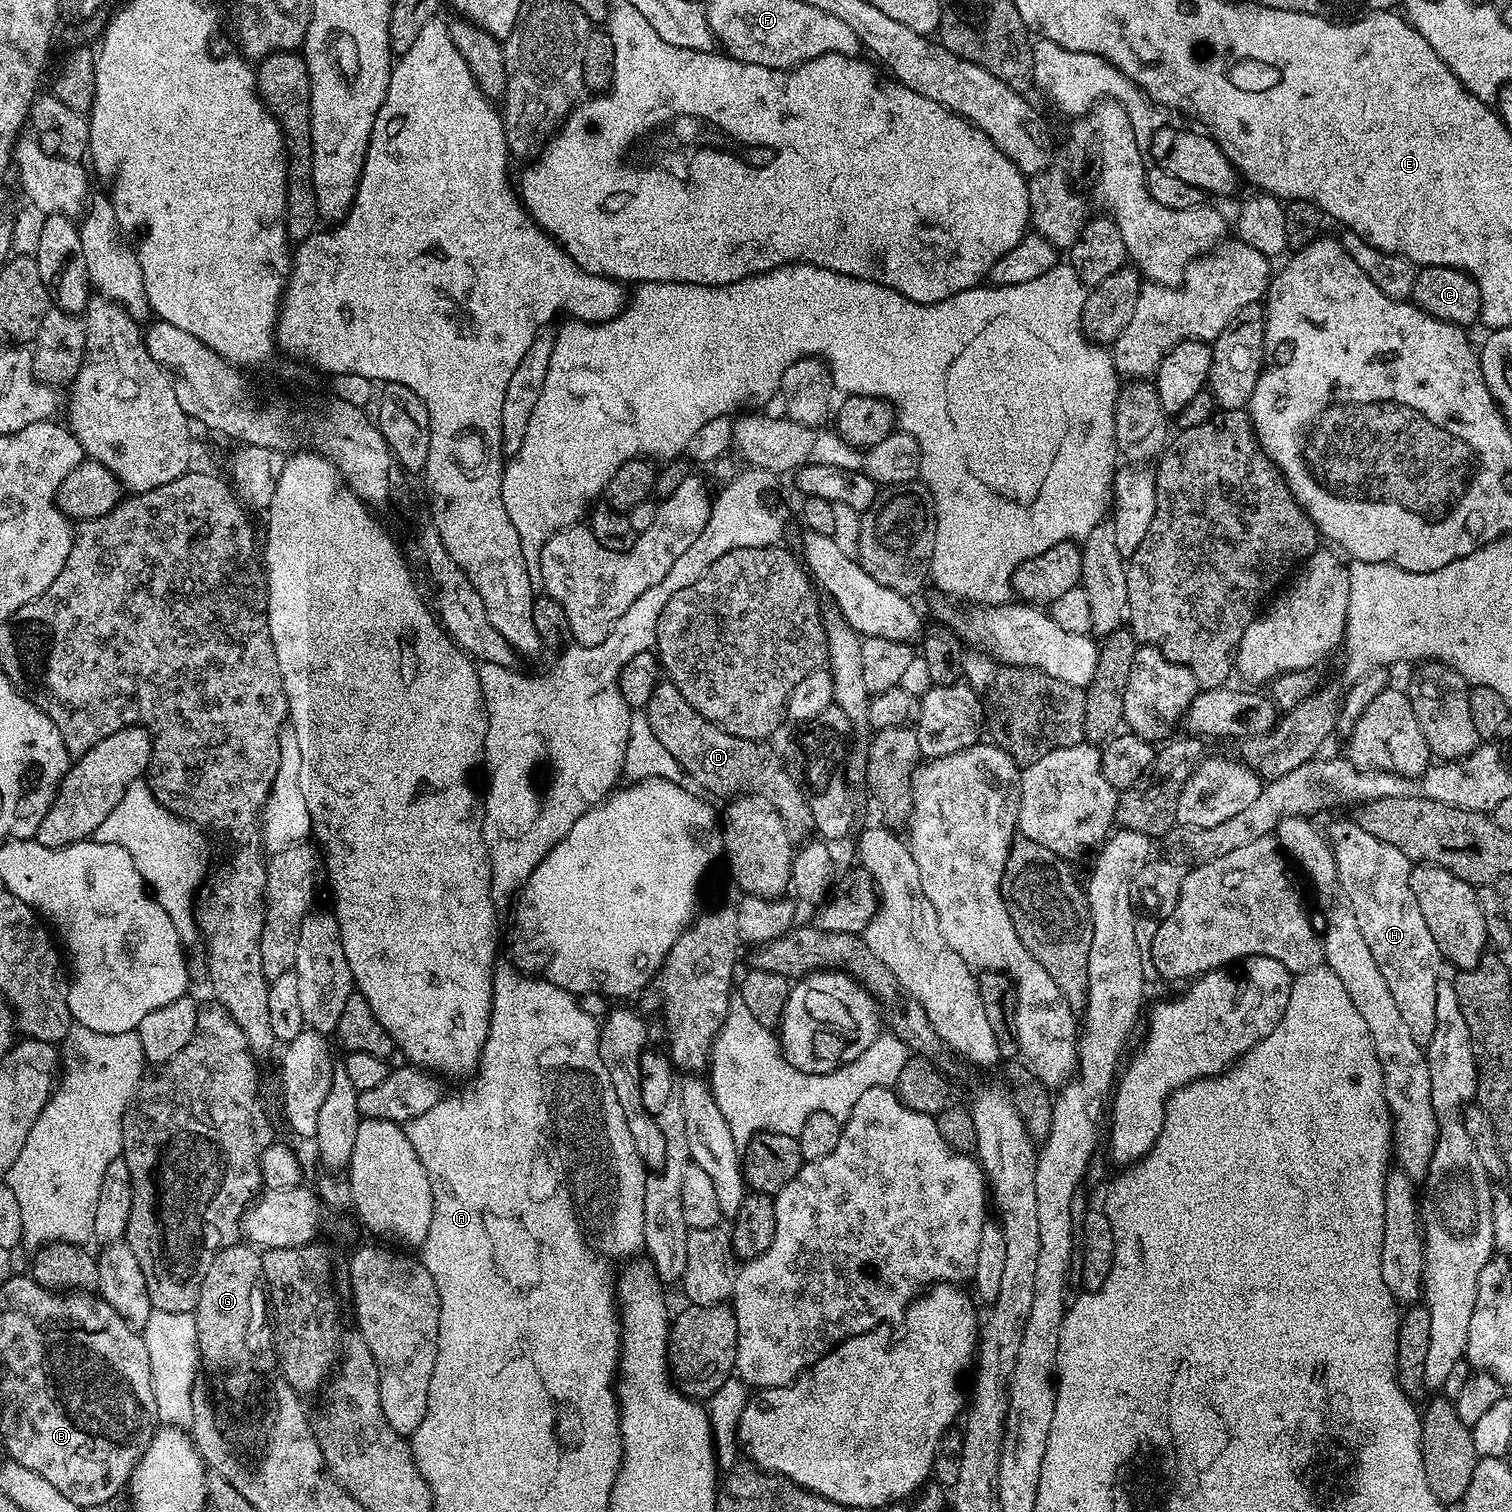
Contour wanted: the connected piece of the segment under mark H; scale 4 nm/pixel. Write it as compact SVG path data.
M1355 822L1334 825L1332 836L1330 832L1330 843L1336 859L1339 887L1342 892L1344 888L1348 895L1346 900L1358 918L1358 930L1362 930L1362 938L1366 938L1366 946L1370 946L1370 954L1374 954L1374 962L1378 962L1378 970L1382 970L1386 986L1390 986L1390 995L1398 1005L1406 1026L1410 1026L1410 1034L1414 1034L1414 1042L1426 1046L1434 1034L1434 1002L1438 999L1436 987L1442 976L1442 957L1426 926L1426 918L1422 918L1418 898L1408 881L1414 867L1413 861L1408 860L1402 850L1394 850L1394 846L1374 838L1374 834L1366 834L1366 830L1362 830Z

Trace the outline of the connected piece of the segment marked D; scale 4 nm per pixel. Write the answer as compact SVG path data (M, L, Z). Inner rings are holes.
M662 682L654 690L650 698L647 709L650 727L654 730L654 735L662 742L670 754L677 760L677 766L680 767L681 773L686 777L689 776L696 784L701 784L705 788L703 791L717 792L723 798L735 798L738 796L761 796L782 814L782 822L786 822L786 834L794 842L804 842L816 832L814 817L811 814L810 802L805 796L805 789L797 783L795 777L788 771L782 756L771 748L771 743L762 740L747 740L738 738L726 730L719 728L714 722L710 722L674 686L671 682Z

